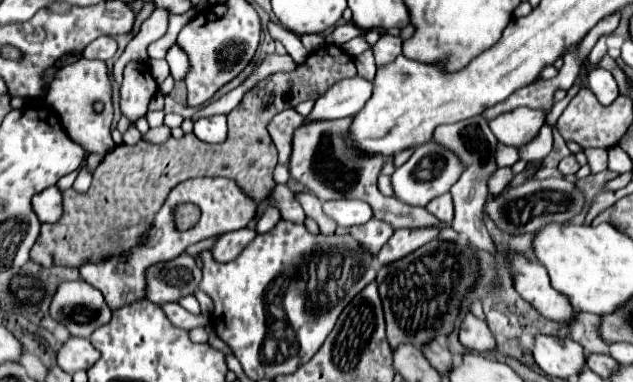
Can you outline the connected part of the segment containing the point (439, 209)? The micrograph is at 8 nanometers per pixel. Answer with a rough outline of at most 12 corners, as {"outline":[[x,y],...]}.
{"outline":[[445,193],[427,205],[441,223],[453,221],[451,195]]}

